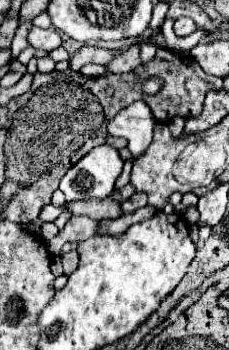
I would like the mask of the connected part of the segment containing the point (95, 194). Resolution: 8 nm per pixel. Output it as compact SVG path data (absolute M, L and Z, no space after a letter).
M99 145L65 173L59 189L65 193L67 203L105 199L113 193L113 185L121 175L121 169L123 161L119 151L111 145Z

